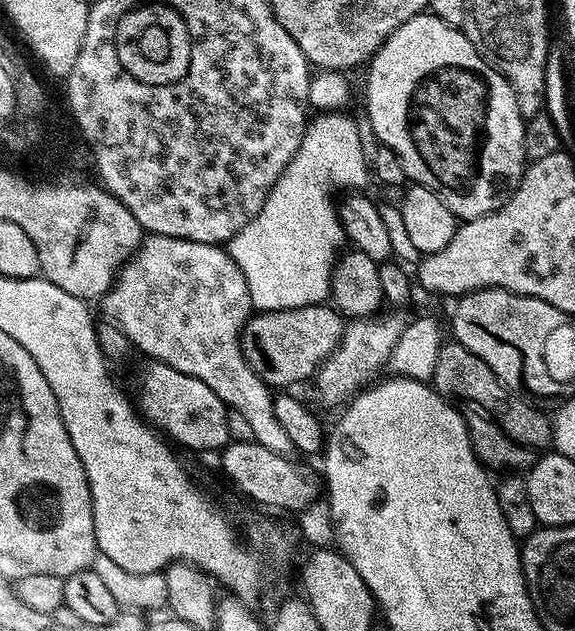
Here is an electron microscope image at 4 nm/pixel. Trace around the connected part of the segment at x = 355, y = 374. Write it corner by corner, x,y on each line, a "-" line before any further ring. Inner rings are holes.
380,312
374,317
361,317
352,320
344,328
343,338
340,339
338,347
324,359
313,378
317,404
331,409
334,405
340,404
339,406
342,406
344,403
350,402
372,380
370,377
379,368
383,369
388,364
393,349
402,337
405,318
403,319
399,314
402,312
387,312

